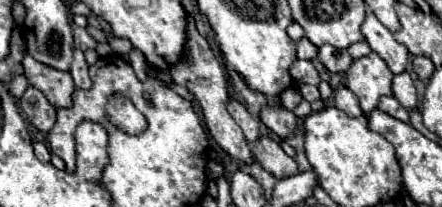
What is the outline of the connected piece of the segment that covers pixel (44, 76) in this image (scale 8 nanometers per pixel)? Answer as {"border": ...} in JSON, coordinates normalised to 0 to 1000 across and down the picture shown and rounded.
{"border":[[[68,261],[54,271],[50,290],[54,319],[54,367],[63,377],[63,396],[86,425],[90,444],[100,444],[100,464],[109,473],[109,493],[118,512],[145,512],[158,522],[163,512],[163,444],[167,444],[167,386],[154,348],[113,329],[86,290],[77,290]]]}

